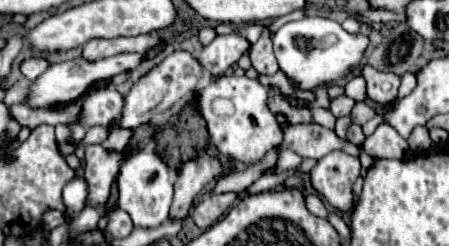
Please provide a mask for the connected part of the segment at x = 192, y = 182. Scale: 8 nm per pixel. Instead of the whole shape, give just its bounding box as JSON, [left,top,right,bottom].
[169,153,229,219]

